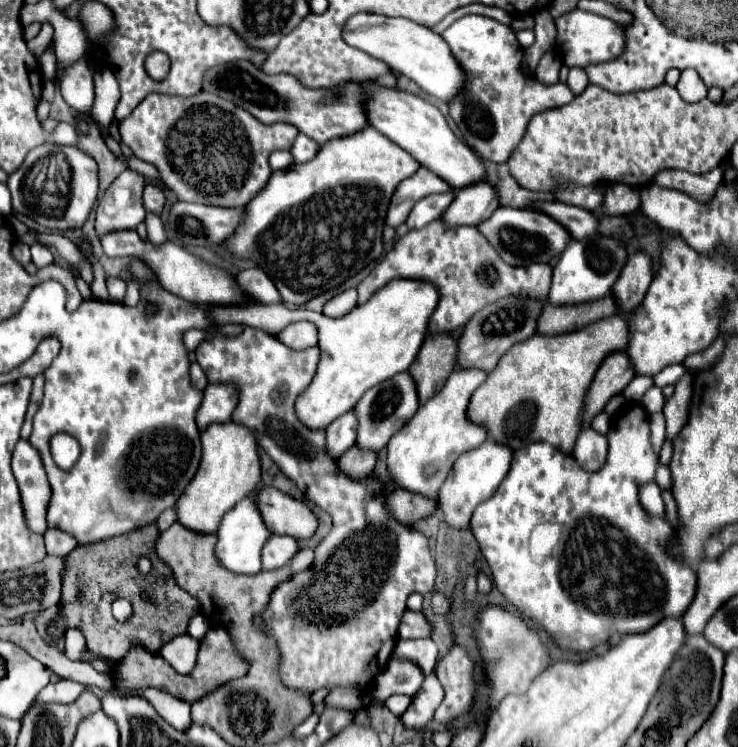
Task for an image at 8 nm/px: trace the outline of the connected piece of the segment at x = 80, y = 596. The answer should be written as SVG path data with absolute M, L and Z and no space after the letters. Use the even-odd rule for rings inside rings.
M158 525L136 529L128 535L118 535L112 539L102 539L100 543L80 545L66 557L64 587L62 587L62 615L48 629L50 635L58 637L70 627L80 627L86 641L90 641L90 651L102 655L110 661L120 661L132 643L142 643L146 649L160 649L168 639L184 635L188 621L200 613L200 603L196 597L184 593L172 569L156 555L156 541L160 537ZM148 557L152 561L152 571L148 575L138 573L138 559ZM140 587L156 597L156 605L142 601ZM116 599L128 599L132 603L134 615L128 623L118 623L112 617L112 603Z

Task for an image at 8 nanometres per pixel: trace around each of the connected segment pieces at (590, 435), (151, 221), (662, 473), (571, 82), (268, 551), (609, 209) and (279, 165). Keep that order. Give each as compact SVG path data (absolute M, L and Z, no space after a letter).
M584 429L580 431L574 447L574 459L584 467L584 471L598 471L608 453L608 441L604 435L596 433L594 429Z
M147 212L145 217L147 236L154 245L161 245L167 240L167 235L163 222L160 217L154 213Z
M660 463L654 481L660 485L660 489L668 489L668 491L670 491L670 489L672 489L672 475L670 475L670 469Z
M570 69L570 75L568 75L566 85L570 87L570 91L572 91L574 95L580 95L580 93L584 91L584 87L588 85L586 71L584 71L584 69Z
M272 535L262 549L264 569L280 569L280 567L288 565L292 555L296 555L298 549L300 547L298 547L296 539L284 537L284 535Z
M610 185L606 189L604 205L598 211L600 215L630 215L638 211L640 207L640 195L636 189L628 185Z
M274 151L270 155L270 167L272 167L272 171L288 169L290 165L292 165L292 153L290 151Z

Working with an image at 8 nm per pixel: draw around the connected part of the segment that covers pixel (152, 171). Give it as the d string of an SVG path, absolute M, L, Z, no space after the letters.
M134 156L128 159L128 167L129 169L137 171L147 178L159 179L159 173L153 165L148 164Z

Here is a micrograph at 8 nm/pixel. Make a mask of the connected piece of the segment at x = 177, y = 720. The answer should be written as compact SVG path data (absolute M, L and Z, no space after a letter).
M156 688L128 691L129 696L141 696L152 704L156 712L172 727L184 731L190 727L191 707L186 701L180 701L172 695Z

